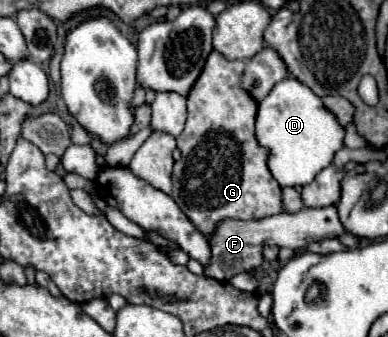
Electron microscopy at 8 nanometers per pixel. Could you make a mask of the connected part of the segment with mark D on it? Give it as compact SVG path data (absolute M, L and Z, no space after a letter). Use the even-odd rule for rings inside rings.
M292 76L280 80L258 104L256 140L268 148L268 168L280 186L304 186L312 182L318 170L332 164L334 152L342 148L342 138L344 128L322 106L322 98Z

